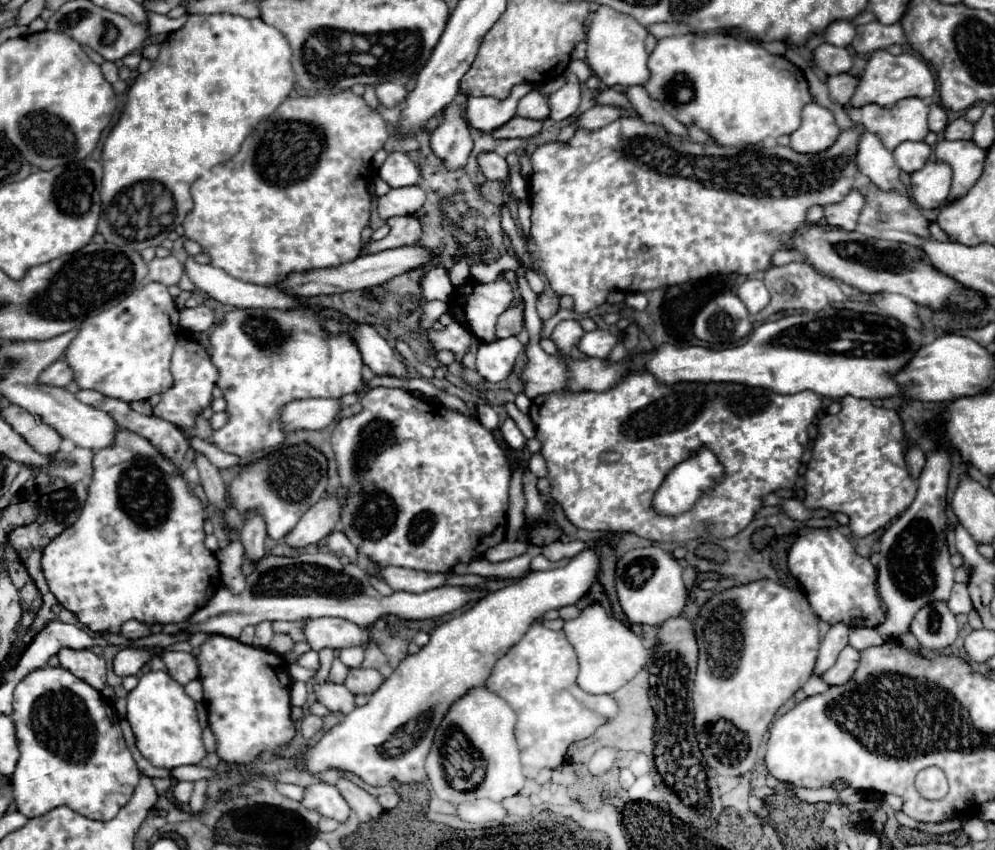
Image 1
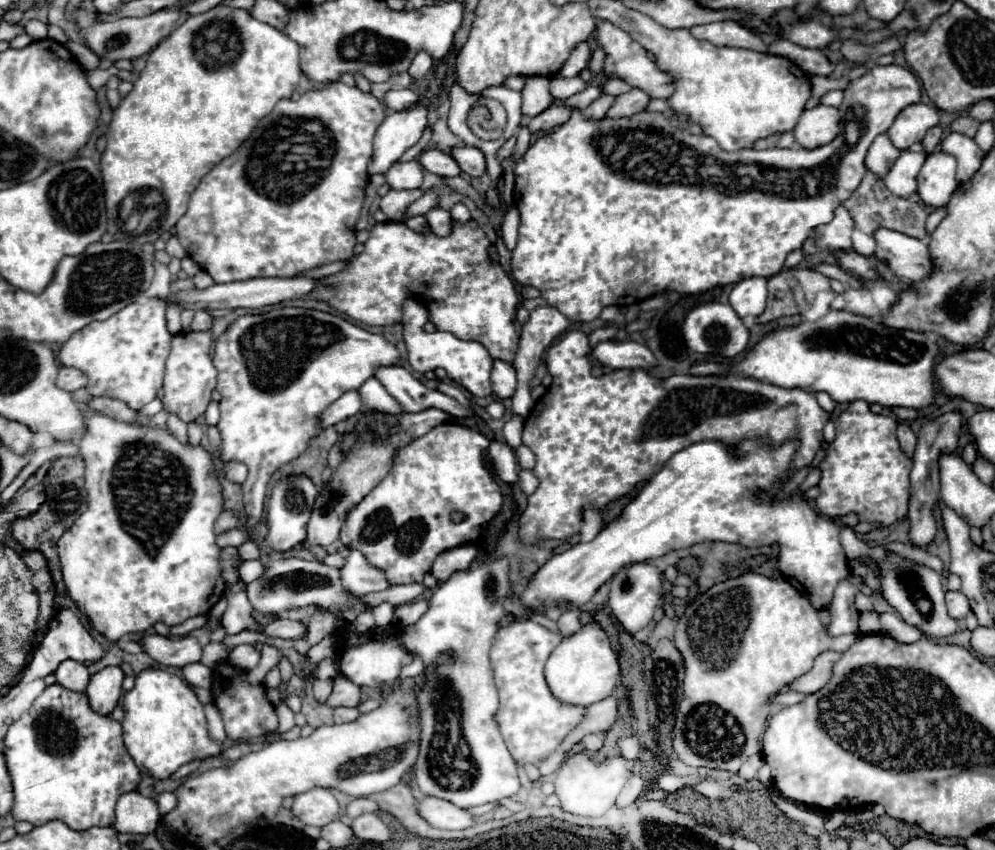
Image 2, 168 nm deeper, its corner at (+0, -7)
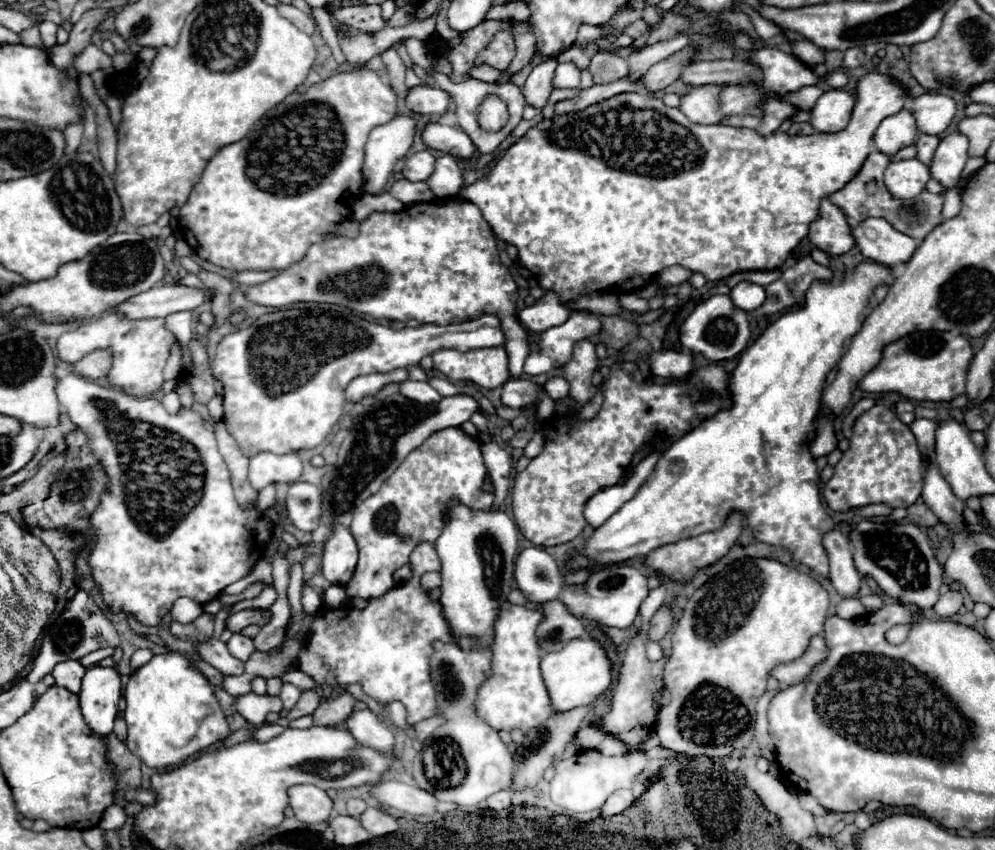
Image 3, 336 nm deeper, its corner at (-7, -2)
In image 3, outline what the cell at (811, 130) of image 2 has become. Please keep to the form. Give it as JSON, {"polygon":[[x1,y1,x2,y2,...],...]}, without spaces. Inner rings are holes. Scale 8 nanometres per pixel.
{"polygon":[[844,89,824,91,810,113,812,127,822,133,842,131,850,121,854,101,854,95]]}

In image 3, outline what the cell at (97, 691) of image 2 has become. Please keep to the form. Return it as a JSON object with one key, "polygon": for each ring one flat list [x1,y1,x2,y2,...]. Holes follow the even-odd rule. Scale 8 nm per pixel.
{"polygon":[[90,667,82,679,78,695,80,713,90,733,96,737,108,737,118,713,120,699,120,675,112,667]]}

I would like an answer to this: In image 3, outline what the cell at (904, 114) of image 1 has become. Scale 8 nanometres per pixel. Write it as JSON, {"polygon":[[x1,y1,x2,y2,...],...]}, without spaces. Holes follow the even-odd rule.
{"polygon":[[922,93,904,105,916,117,920,133,940,135,956,115,956,101,942,93]]}

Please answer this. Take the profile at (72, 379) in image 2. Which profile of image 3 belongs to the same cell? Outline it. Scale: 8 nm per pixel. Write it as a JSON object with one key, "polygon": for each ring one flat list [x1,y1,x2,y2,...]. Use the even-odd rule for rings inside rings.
{"polygon":[[96,349,96,351,88,353,88,357,78,361,72,367,72,371,82,377,88,377,88,379,102,381,108,375,110,365,112,365,112,353,108,353,108,349]]}

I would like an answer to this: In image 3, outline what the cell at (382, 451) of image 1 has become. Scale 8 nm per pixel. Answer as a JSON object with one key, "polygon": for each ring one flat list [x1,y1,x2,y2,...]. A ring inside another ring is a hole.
{"polygon":[[458,427,442,429,432,433,420,449,414,449,404,463,382,483,378,493,368,497,364,503,360,503,354,511,354,519,350,525,350,533,358,545,358,565,354,569,352,579,346,585,348,597,380,597,388,589,394,587,392,573,402,565,408,563,408,557,418,541,430,541,434,543,442,531,442,517,444,517,444,505,450,497,458,497,460,503,472,507,472,509,490,509,494,503,494,493,486,487,488,471,482,461,480,443,468,435,464,435]]}

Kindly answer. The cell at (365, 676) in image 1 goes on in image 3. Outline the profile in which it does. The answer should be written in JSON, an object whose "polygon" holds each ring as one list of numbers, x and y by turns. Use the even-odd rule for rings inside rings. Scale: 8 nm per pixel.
{"polygon":[[346,691,336,699,326,699,318,705,318,709,312,713,314,723,316,725,324,725,324,727,336,727,340,723,344,723,350,715,352,715,352,707,354,707,354,697]]}

